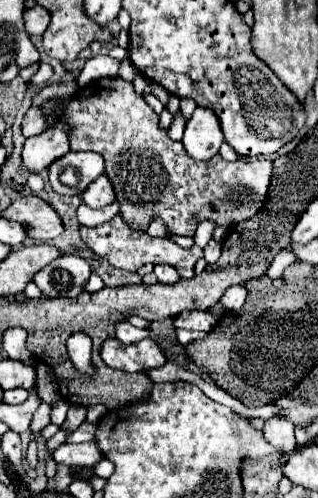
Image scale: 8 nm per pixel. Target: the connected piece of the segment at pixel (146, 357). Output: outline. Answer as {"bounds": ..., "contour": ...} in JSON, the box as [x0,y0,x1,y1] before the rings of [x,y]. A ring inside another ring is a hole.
{"bounds":[101,338,167,372],"contour":[[[109,338],[101,346],[101,358],[107,366],[123,370],[123,372],[151,370],[167,362],[159,346],[149,338],[129,346],[119,342],[117,338]]]}

